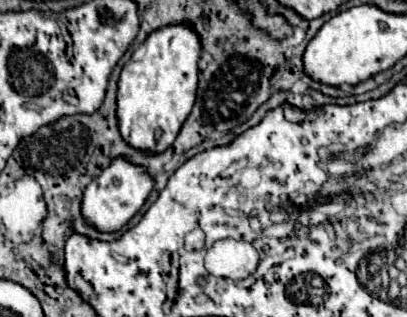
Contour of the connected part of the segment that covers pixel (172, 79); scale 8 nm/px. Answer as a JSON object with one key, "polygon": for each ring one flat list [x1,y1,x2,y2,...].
{"polygon":[[189,23,165,25,149,33,121,71,117,91,117,119,123,139,143,151,161,153,177,137,191,113,199,81,201,39]]}

